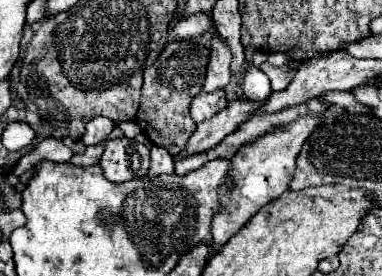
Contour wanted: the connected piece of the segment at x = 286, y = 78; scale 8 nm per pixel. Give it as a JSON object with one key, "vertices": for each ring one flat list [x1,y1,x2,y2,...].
{"vertices":[[264,62,260,69,265,72,271,80,271,88,273,91,284,90,291,80,293,80,290,74,289,65,285,65,285,68,276,68,271,66,268,62]]}

